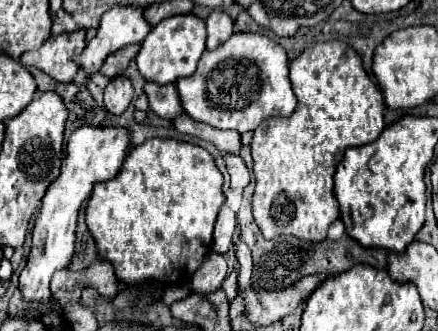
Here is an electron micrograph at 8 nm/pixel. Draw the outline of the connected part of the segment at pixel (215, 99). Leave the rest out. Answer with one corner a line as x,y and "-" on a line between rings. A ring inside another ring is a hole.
238,32
214,52
206,50
196,72
180,78
176,88
184,112
194,120
240,134
256,130
266,118
290,116
296,108
296,96
288,80
286,50
260,32

